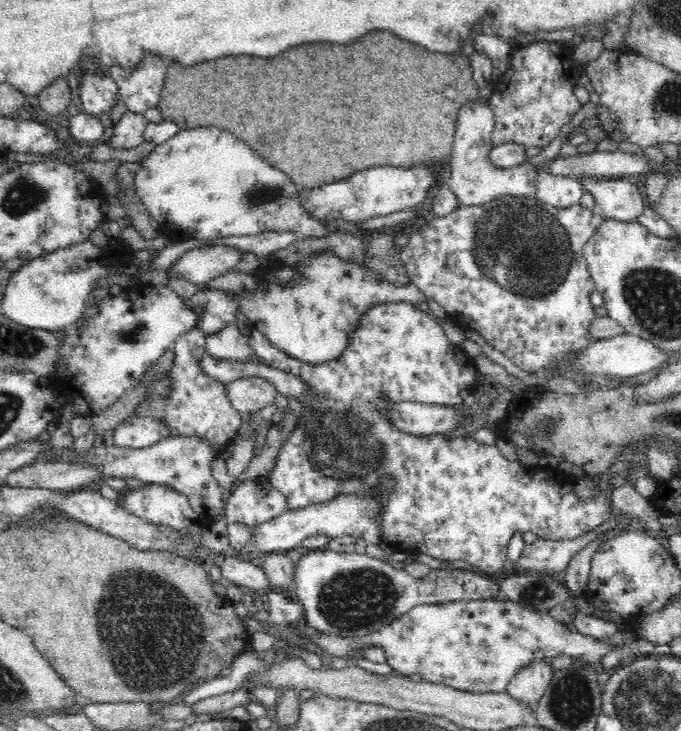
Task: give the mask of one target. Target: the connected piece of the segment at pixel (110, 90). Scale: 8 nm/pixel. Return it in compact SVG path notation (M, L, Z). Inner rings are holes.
M106 72L88 73L81 79L79 97L83 112L103 119L118 102L119 88L117 82Z

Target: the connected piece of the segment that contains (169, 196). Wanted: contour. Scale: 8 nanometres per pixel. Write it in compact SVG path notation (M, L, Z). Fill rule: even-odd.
M202 126L202 128L191 128L188 130L178 131L168 142L156 145L154 150L151 150L147 157L144 157L139 162L139 169L135 176L135 193L141 200L146 210L150 213L150 216L156 220L159 224L160 234L168 236L169 241L184 242L187 240L211 240L216 238L228 238L228 236L254 236L260 232L268 232L268 230L275 230L276 232L294 232L298 238L311 237L322 238L328 236L331 232L325 225L318 219L314 219L306 209L304 205L300 203L298 199L298 188L288 182L288 175L285 172L280 172L277 168L274 168L271 164L264 162L260 156L256 156L256 152L246 144L242 142L240 138L236 138L234 134L226 132L226 130L220 130L216 126Z

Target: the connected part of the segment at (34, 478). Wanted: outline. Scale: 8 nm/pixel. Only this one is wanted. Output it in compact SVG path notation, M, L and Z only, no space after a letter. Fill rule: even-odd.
M48 462L16 469L6 476L3 484L14 488L48 488L67 493L93 481L100 481L100 469L94 464L83 466L68 462Z

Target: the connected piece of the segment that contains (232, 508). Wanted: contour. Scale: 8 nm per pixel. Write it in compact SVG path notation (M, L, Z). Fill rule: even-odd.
M257 476L254 478L246 479L236 486L225 502L225 516L230 523L239 523L248 526L254 530L259 528L264 522L268 522L275 516L282 514L288 509L286 498L272 487L268 477Z

